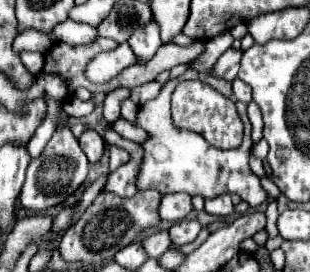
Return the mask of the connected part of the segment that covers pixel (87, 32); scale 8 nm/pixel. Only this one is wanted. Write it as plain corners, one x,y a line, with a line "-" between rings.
65,20
65,22
61,22
61,26
55,26
47,36
53,42
85,44
85,42
91,42
93,38
97,38
97,30
93,26
89,26
89,24
83,24
83,22

